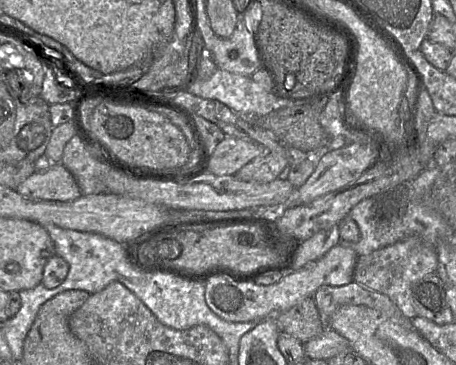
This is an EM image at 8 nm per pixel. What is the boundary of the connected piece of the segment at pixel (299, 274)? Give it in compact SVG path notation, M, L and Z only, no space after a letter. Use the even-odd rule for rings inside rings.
M340 244L332 247L323 257L306 265L298 271L290 271L272 285L258 285L255 282L236 282L226 276L218 275L204 284L207 306L219 317L236 323L257 323L274 319L289 310L304 298L313 297L321 286L344 286L354 281L354 269L358 254Z

